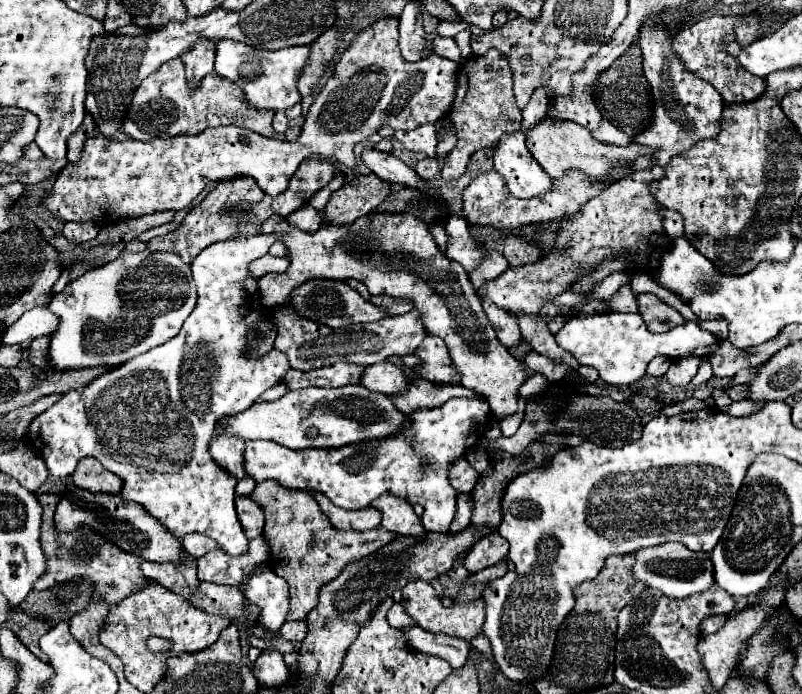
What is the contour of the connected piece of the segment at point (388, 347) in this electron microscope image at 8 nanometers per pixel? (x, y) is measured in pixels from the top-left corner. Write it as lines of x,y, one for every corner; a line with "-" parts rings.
278,307
274,311
278,337
274,347
286,353
290,367
298,371
318,369
324,365
332,365
336,361
350,361
356,365
374,365
386,361
392,355
412,355
414,349
424,341
424,327
420,327
420,319
416,315
404,313
398,317
384,317
378,323
366,325
350,325
344,329
330,329
320,323
312,323
308,319
296,319
288,307

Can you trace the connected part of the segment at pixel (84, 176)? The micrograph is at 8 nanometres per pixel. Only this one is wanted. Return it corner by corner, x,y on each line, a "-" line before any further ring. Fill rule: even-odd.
384,17
356,33
352,43
340,55
332,77
326,79
326,85
314,97
302,133
296,141
262,137
254,131
234,125
206,129
194,137
170,137
152,141
134,141
134,139
112,141
106,137
90,137
84,145
80,159
76,163
68,163
56,175
52,189
48,189
46,195
42,197
42,205
60,221
92,221
98,227
106,227
128,217
144,217
166,209
180,211
188,207
204,191
206,185
242,175
256,179
262,191
276,197
280,195
280,191
284,191
284,187
288,187
288,179
294,175
298,165
312,153
324,159
334,159
336,163
342,163
348,169
352,169
356,165
354,145
378,133
378,129
382,127
404,131
416,129
420,125
438,121
452,109
460,65
436,53
430,53
418,63
406,63
398,47
398,23
400,21
396,17

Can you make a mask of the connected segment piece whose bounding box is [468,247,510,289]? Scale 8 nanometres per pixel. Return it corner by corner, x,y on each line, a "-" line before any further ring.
484,247
484,263
482,263
478,269
468,271
468,277
470,277
472,287
474,287
474,289
480,289
484,283
488,283
488,281
500,277
508,267
510,267
510,265
508,265
508,261
504,259
502,253

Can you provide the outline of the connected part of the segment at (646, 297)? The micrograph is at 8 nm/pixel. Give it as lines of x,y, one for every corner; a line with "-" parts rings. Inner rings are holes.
652,293
638,295
638,307
640,307
640,315
644,323
648,325
652,333
666,333
686,323
686,319
676,309
672,309
666,303
656,303
656,295

